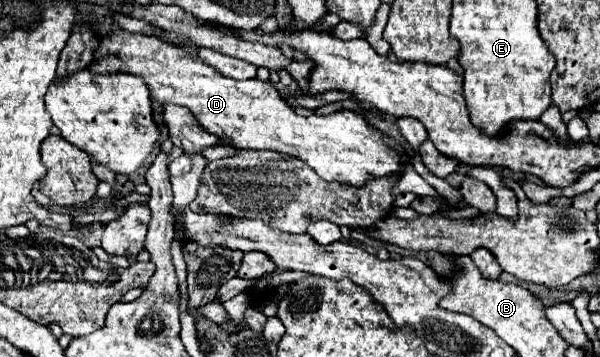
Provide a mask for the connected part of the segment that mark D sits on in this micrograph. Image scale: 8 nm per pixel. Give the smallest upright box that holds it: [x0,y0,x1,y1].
[89,31,403,185]

